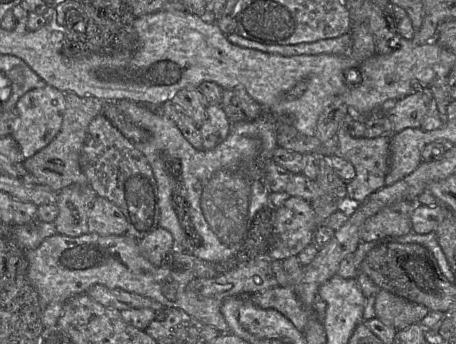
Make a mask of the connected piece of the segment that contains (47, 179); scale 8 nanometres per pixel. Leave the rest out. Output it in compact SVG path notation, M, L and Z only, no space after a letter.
M74 92L65 93L65 110L58 134L46 147L23 162L28 173L32 174L38 183L57 193L72 184L88 185L87 177L80 166L80 154L89 124L95 116L102 113L105 102L92 96L80 97Z

